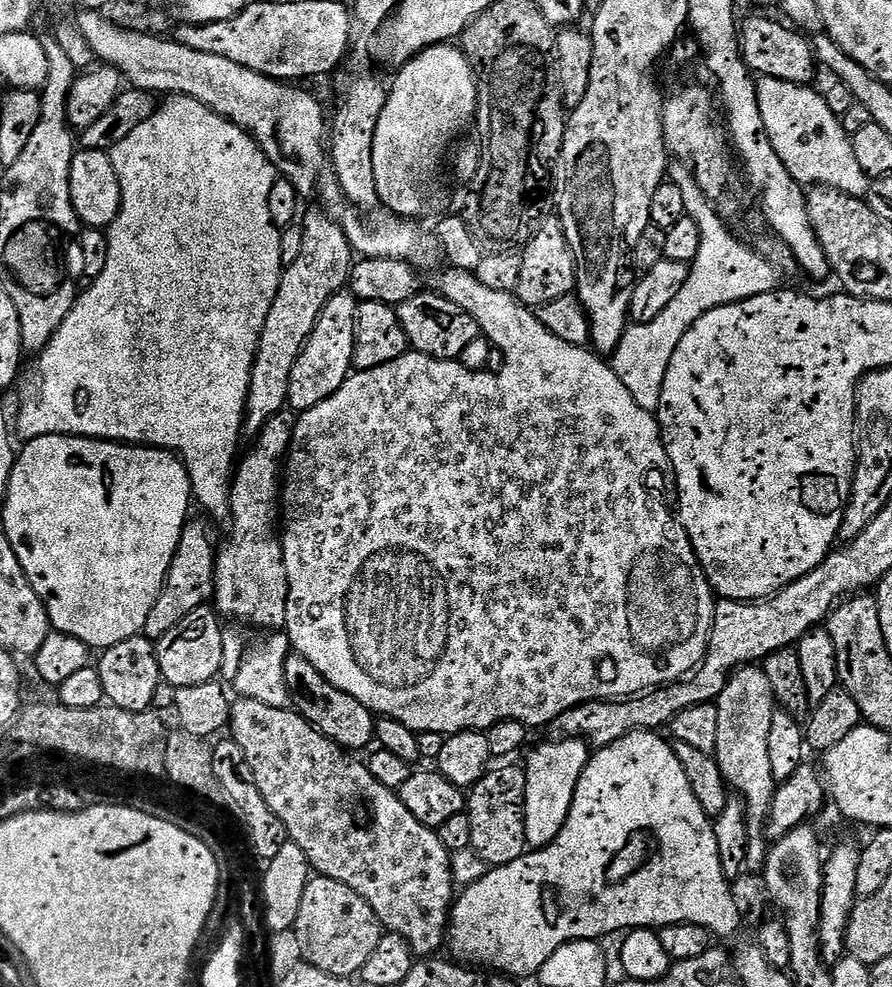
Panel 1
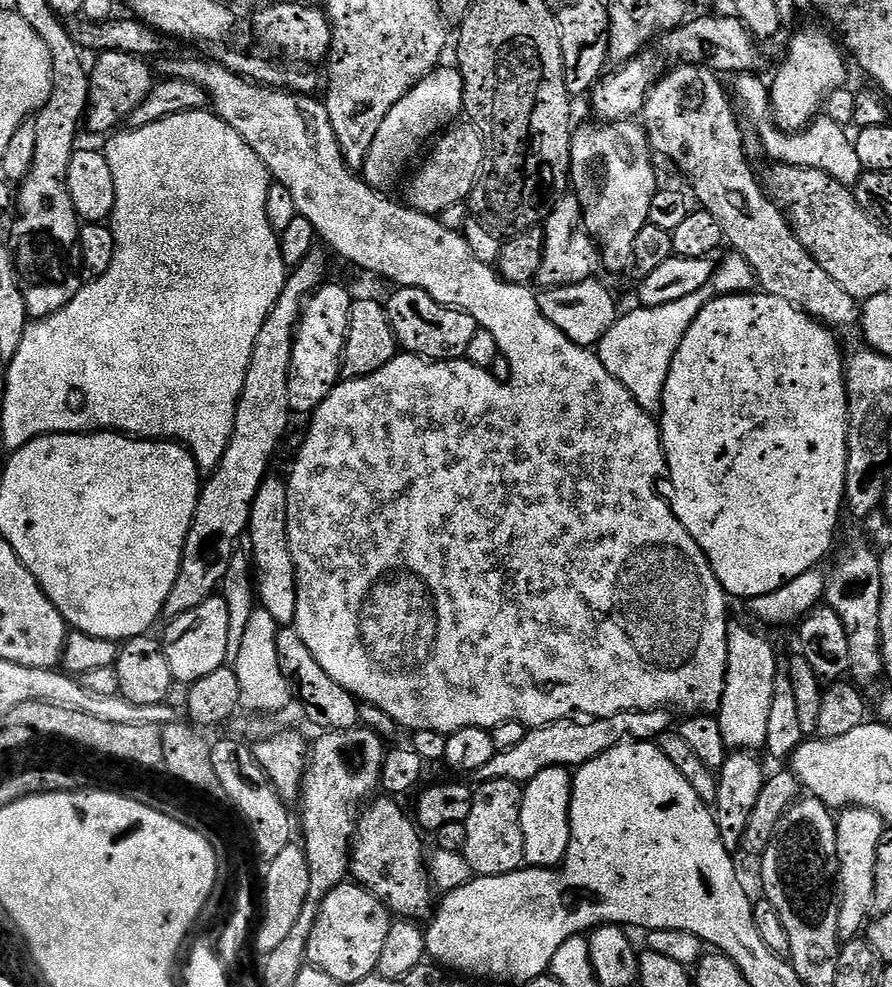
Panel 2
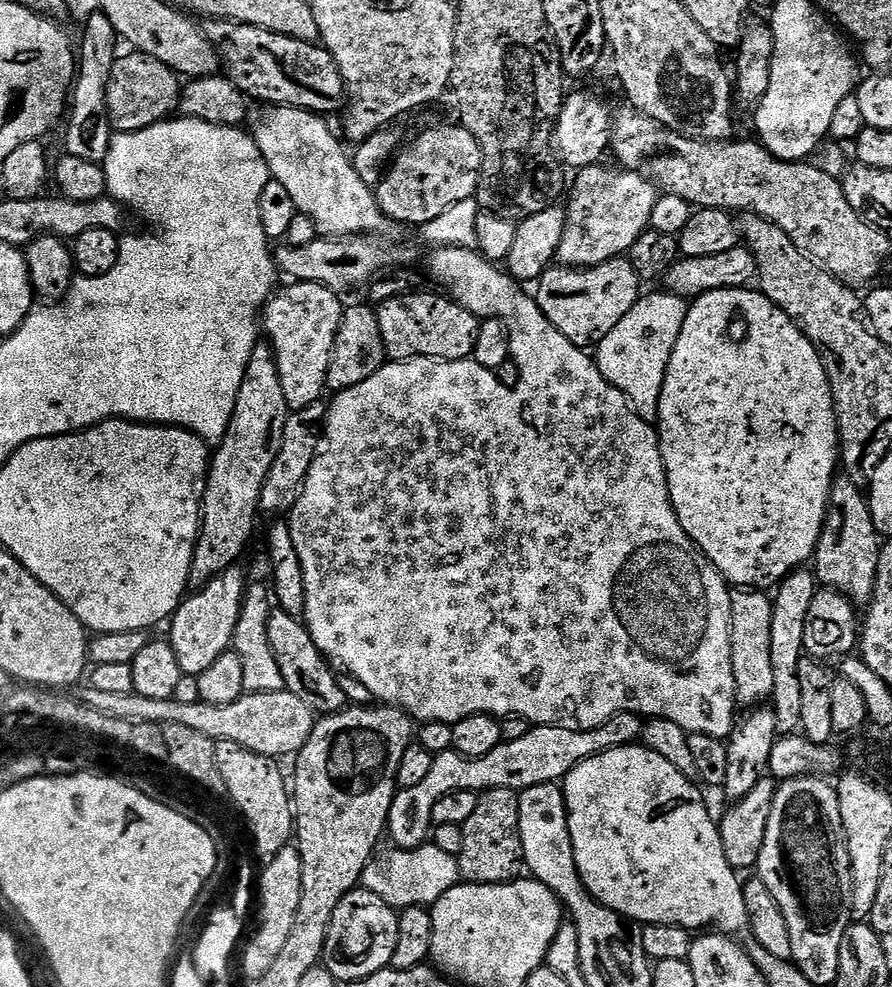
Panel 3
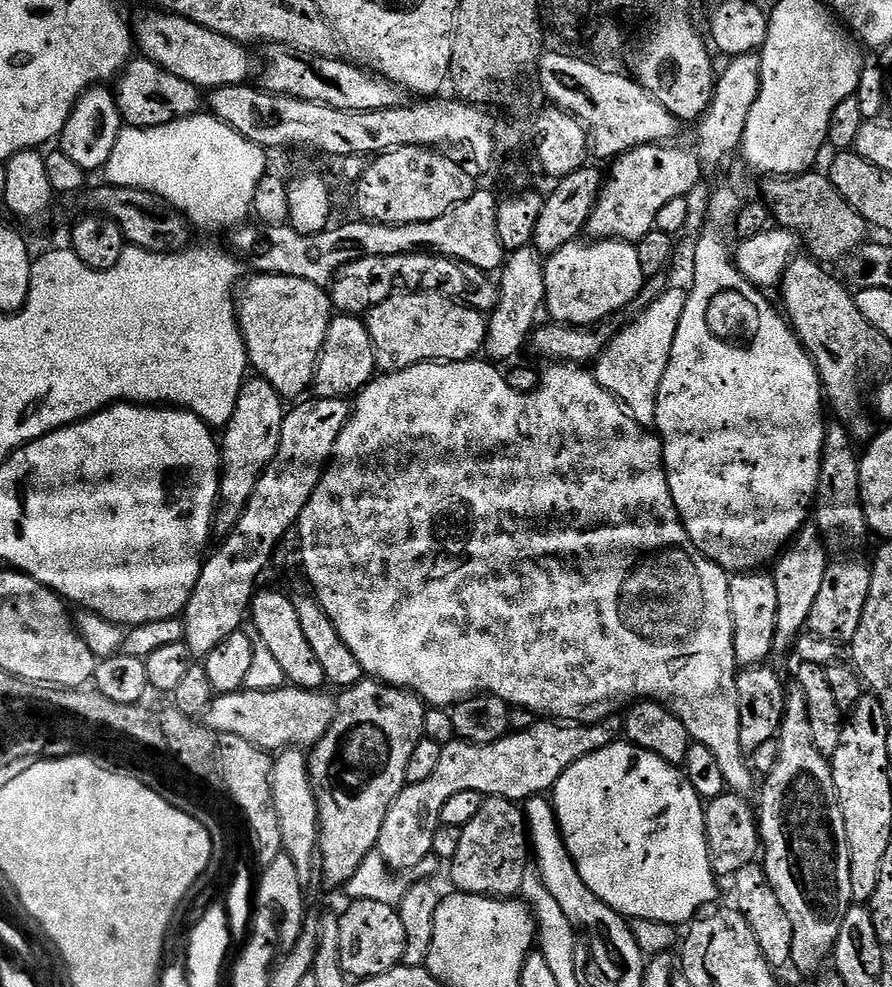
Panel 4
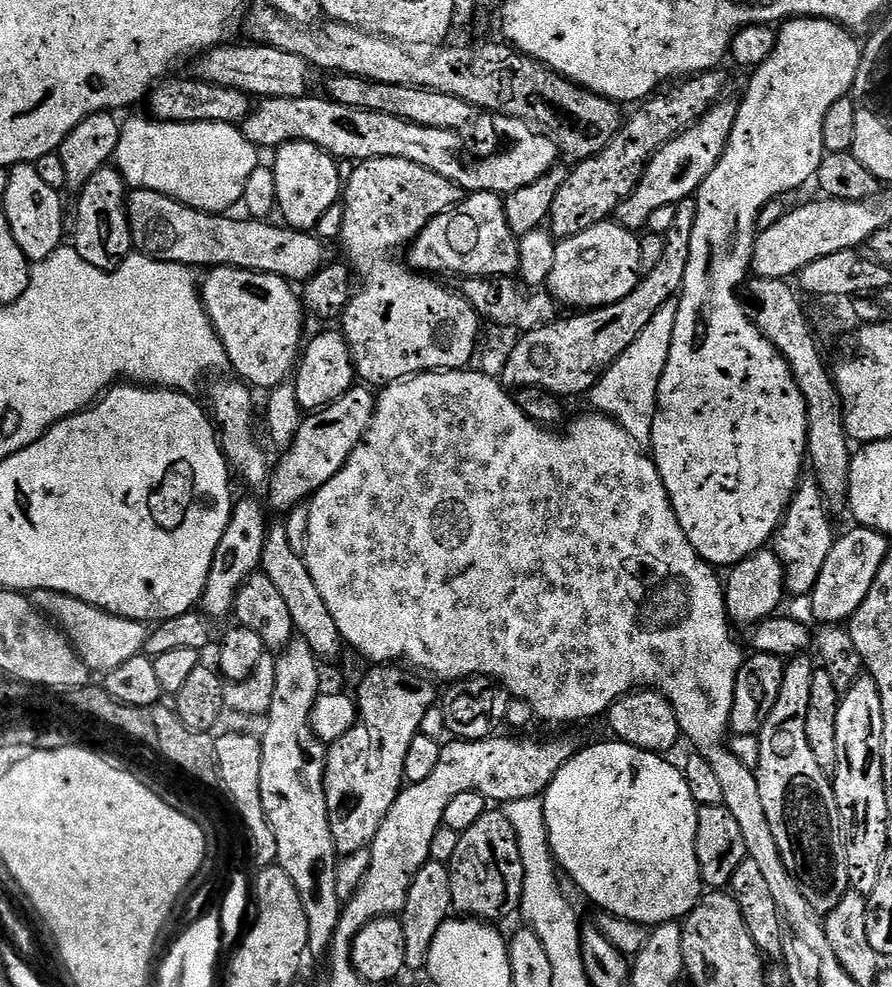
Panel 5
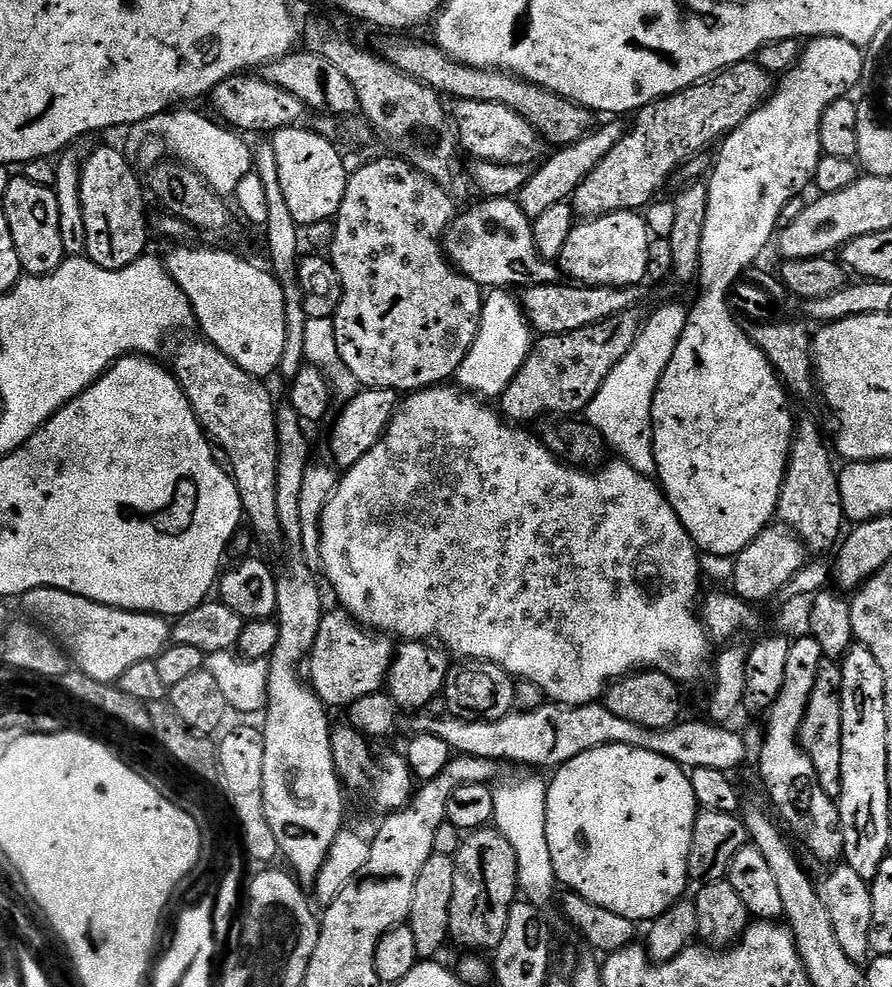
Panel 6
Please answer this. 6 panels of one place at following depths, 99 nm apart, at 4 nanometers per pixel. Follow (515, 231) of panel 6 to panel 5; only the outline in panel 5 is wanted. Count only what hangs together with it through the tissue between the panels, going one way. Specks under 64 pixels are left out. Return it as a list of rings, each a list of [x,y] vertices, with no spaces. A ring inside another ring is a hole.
[[[473,191],[447,212],[438,214],[411,241],[413,269],[424,274],[457,272],[460,278],[469,276],[515,277],[520,271],[518,254],[520,241],[506,222],[503,199],[495,191]]]

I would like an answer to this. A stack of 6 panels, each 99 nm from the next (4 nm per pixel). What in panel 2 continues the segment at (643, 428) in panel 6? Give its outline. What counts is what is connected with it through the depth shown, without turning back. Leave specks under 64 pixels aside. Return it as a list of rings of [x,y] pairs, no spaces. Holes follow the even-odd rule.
[[[708,288],[698,290],[698,294],[690,294],[686,298],[678,298],[678,302],[666,302],[666,306],[646,308],[636,306],[633,312],[619,317],[598,345],[598,355],[602,366],[630,390],[630,394],[642,406],[642,410],[656,414],[661,411],[664,402],[664,387],[670,374],[670,366],[674,362],[674,354],[686,338],[686,330],[698,318],[698,314],[708,304],[710,292]]]

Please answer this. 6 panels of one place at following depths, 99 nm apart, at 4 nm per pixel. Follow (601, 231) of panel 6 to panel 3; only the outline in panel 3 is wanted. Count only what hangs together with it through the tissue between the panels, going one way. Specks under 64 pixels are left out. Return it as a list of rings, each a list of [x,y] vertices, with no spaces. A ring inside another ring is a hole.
[[[627,258],[607,260],[593,268],[547,268],[535,281],[534,299],[536,305],[550,318],[550,322],[574,346],[588,350],[602,342],[626,314],[636,305],[642,295],[642,281]]]

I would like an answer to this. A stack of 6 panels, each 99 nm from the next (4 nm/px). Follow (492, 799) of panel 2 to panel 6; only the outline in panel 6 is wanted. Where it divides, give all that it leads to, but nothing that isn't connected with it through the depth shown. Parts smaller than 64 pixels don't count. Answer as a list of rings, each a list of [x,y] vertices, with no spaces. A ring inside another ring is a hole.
[[[485,826],[463,837],[454,859],[454,898],[450,898],[448,927],[451,943],[469,948],[472,954],[484,954],[487,948],[495,950],[506,934],[512,905],[518,900],[514,846],[495,827]]]

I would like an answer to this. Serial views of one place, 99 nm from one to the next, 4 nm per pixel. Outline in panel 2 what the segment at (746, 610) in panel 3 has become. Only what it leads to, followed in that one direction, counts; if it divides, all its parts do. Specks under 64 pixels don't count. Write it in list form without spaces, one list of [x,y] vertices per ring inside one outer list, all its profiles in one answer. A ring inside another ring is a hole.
[[[736,622],[728,626],[728,665],[718,719],[722,738],[732,750],[760,750],[765,747],[770,705],[774,703],[774,682],[778,671],[776,648],[759,632],[761,629],[756,628]]]

